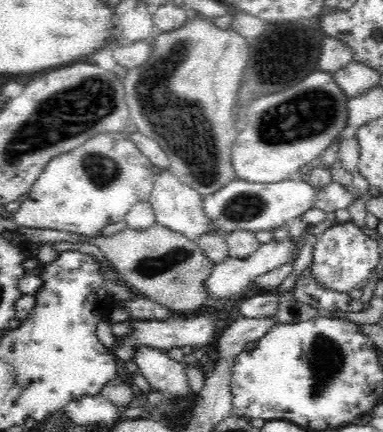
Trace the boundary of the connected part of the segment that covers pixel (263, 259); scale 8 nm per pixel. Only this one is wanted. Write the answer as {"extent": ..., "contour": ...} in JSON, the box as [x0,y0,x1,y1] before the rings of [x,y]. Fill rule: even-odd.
{"extent":[205,235,304,299],"contour":[[[301,235],[301,243],[296,243],[296,241],[283,240],[282,242],[277,242],[273,240],[269,243],[260,244],[259,249],[249,255],[246,258],[232,258],[229,256],[227,259],[224,259],[221,263],[215,264],[213,266],[213,271],[209,274],[209,277],[206,279],[205,288],[207,288],[207,294],[209,294],[208,299],[231,299],[234,297],[240,296],[248,285],[255,283],[261,275],[269,273],[269,271],[274,270],[275,268],[281,267],[281,265],[290,262],[291,260],[295,261],[297,257],[294,257],[295,254],[299,254],[299,251],[296,251],[297,248],[301,248],[301,245],[304,244],[303,235]]]}

